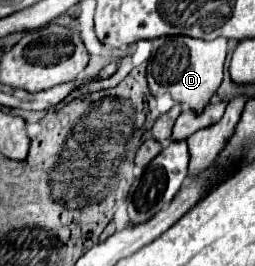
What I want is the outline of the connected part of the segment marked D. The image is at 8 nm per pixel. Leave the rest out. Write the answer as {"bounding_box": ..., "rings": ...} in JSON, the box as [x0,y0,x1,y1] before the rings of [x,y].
{"bounding_box":[147,36,227,112],"rings":[[[161,36],[153,40],[153,54],[147,64],[147,82],[153,96],[171,94],[175,102],[199,112],[217,92],[223,80],[227,40],[199,40],[191,36]]]}

